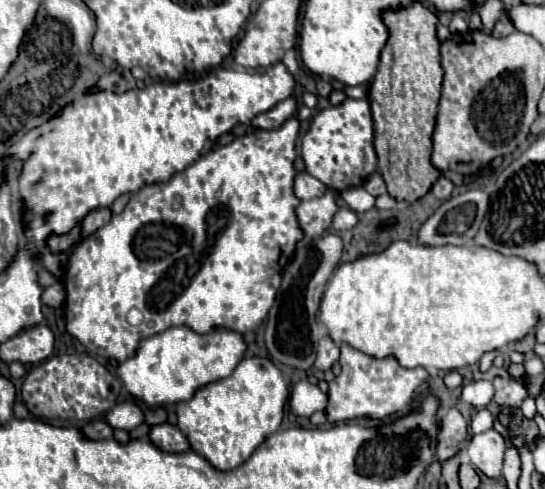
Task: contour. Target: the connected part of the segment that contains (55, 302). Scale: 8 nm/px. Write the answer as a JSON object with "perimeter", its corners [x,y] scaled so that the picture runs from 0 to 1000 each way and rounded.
{"perimeter":[[[101,579],[86,591],[79,591],[79,603],[75,603],[75,616],[90,628],[112,628],[116,616],[119,616],[119,591],[112,579]]]}

